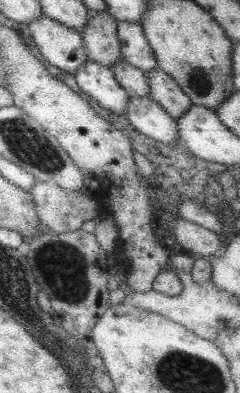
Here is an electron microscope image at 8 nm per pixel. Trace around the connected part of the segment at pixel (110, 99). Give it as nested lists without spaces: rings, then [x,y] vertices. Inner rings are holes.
[[[90,58],[75,69],[73,73],[79,91],[94,105],[101,105],[105,110],[125,115],[129,98],[126,91],[118,85],[109,67],[104,67]]]

